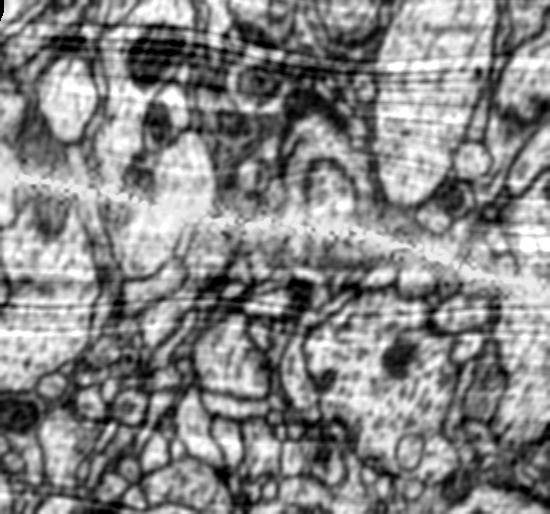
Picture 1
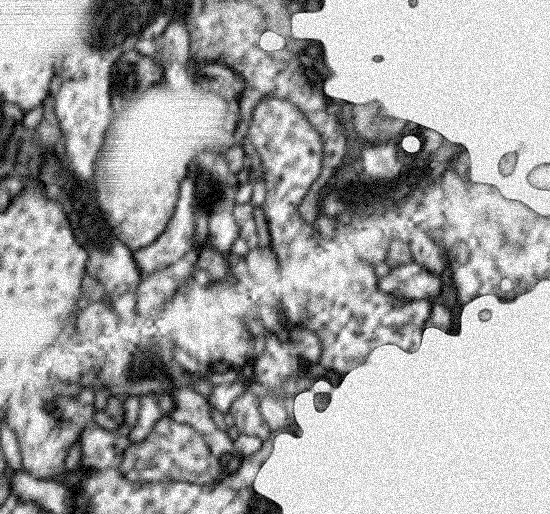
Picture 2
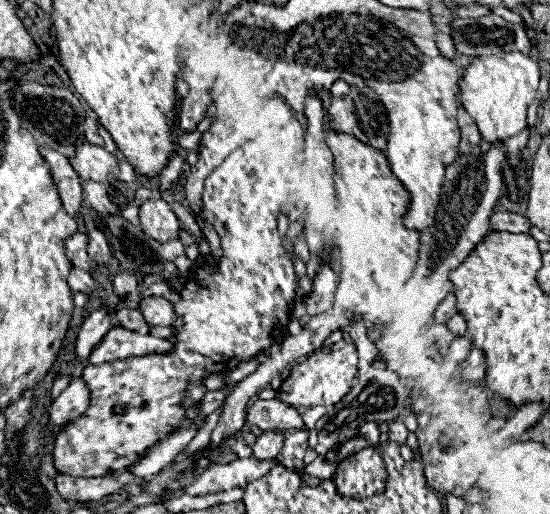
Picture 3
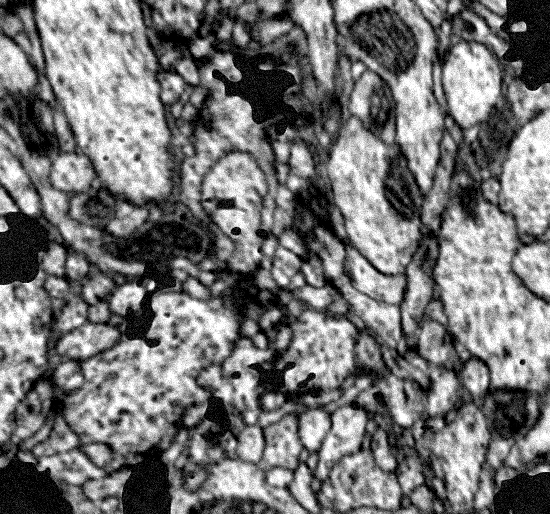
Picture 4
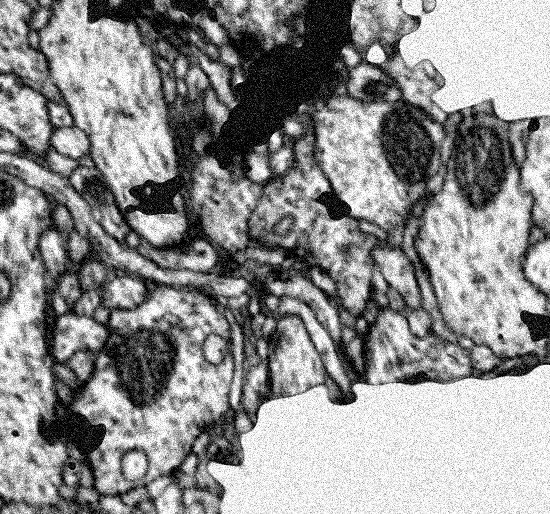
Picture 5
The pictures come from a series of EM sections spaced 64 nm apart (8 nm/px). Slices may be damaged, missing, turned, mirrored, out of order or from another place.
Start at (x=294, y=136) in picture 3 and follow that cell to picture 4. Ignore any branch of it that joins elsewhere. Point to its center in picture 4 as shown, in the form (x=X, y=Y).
(x=302, y=164)

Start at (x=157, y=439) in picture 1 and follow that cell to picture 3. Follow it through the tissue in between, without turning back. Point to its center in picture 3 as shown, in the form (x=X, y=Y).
(x=369, y=429)

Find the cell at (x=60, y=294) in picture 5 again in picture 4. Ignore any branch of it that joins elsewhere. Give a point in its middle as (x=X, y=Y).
(x=74, y=311)

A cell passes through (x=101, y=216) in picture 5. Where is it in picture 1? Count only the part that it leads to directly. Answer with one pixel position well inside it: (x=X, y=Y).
(x=432, y=218)

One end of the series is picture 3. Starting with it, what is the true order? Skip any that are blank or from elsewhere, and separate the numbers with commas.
3, 2, 4, 1, 5

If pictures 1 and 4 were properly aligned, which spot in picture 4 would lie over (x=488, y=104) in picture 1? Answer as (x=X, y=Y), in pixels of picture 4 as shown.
(x=50, y=110)

